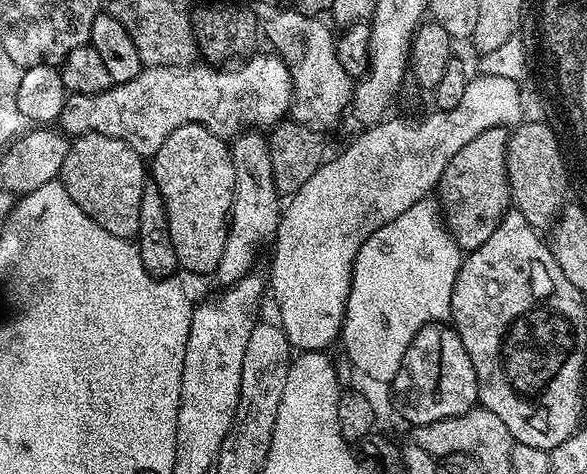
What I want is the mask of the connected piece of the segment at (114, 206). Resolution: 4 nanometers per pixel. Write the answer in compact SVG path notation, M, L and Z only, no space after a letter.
M102 133L77 135L69 142L66 161L60 170L59 182L74 197L74 205L86 213L106 233L135 240L138 233L138 209L142 209L142 189L146 182L146 159L126 141L106 137Z

